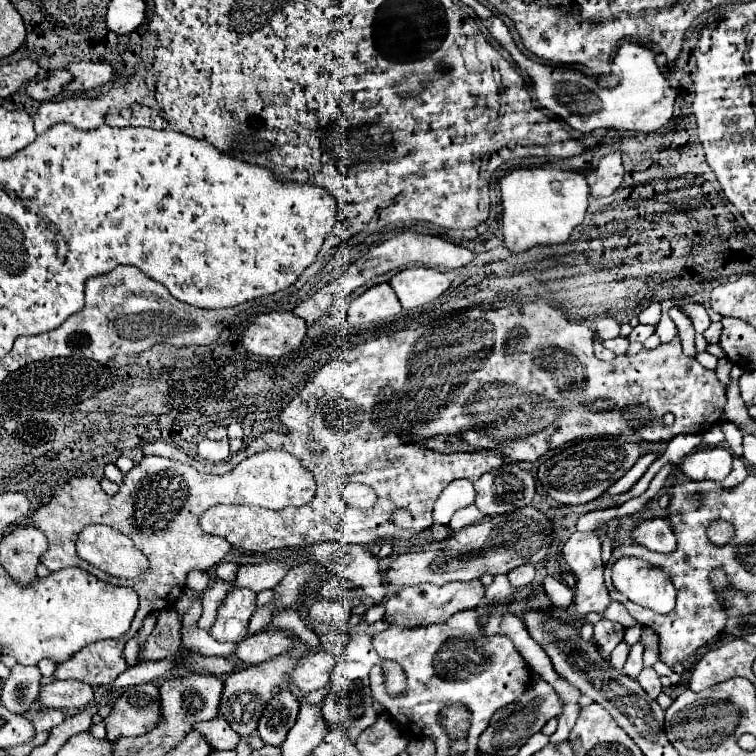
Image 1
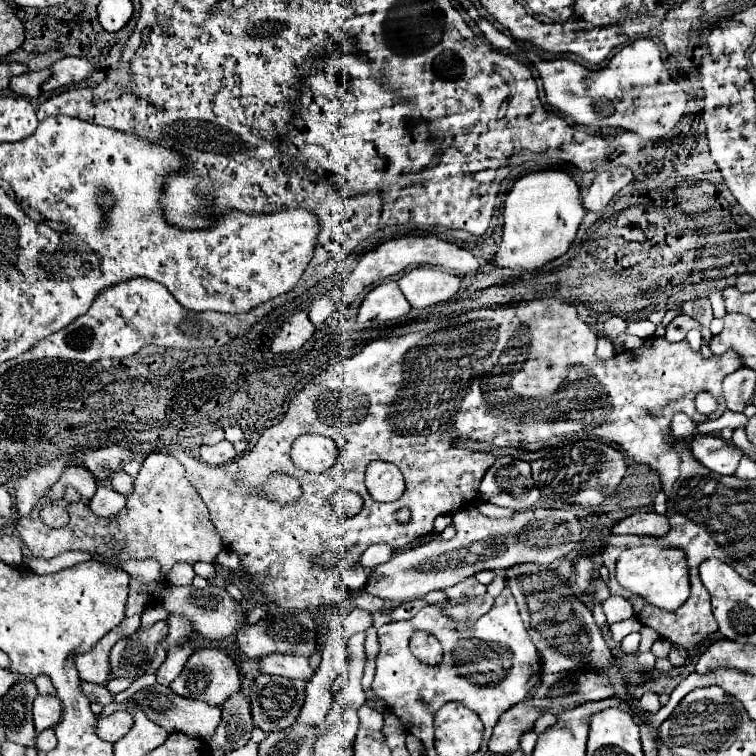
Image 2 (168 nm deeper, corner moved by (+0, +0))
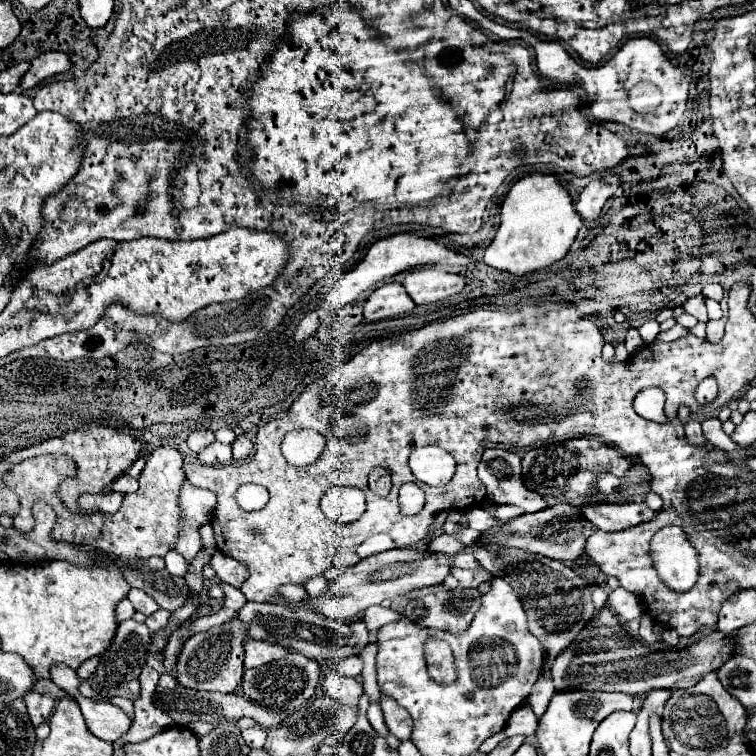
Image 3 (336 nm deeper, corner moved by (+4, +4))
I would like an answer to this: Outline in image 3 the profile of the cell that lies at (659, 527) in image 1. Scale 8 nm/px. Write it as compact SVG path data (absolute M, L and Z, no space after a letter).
M625 502L625 504L587 504L581 508L585 518L599 530L627 530L637 524L649 522L655 512L645 504Z

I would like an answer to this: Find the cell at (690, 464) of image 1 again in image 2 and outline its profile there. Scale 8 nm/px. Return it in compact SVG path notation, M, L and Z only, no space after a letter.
M697 434L691 442L691 452L699 464L717 474L735 474L735 468L743 458L739 448L713 434Z

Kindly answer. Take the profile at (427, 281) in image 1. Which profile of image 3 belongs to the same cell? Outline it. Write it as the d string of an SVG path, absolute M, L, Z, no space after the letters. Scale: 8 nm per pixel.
M425 268L407 274L403 286L415 304L433 304L453 294L459 294L465 288L465 278L457 274Z

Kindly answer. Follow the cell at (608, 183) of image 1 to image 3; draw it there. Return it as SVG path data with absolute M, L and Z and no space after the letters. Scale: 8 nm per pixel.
M615 174L595 178L589 186L585 186L585 190L581 192L575 204L575 210L579 212L579 216L587 222L595 220L601 214L605 202L615 194L617 186L619 186L619 178Z

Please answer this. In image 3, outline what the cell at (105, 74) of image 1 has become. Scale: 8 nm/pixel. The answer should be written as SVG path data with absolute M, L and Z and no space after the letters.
M43 52L31 60L31 68L21 78L19 88L29 90L29 88L37 86L39 82L43 82L59 72L69 70L69 66L71 66L71 62L69 62L69 56L65 52Z

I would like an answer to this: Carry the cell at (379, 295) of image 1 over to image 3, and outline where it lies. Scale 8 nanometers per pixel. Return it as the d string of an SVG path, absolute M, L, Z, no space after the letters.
M389 282L377 288L365 302L365 320L367 322L387 320L387 318L403 316L413 308L415 304L411 302L411 296L403 290L403 284Z

